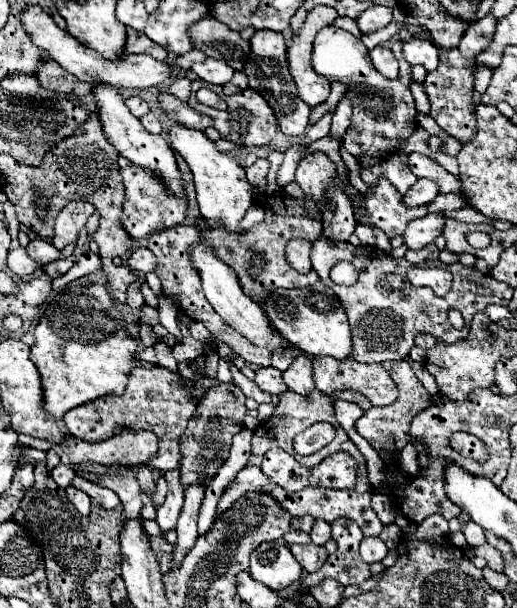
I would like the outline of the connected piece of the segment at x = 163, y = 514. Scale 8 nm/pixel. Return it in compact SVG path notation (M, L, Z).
M179 466L171 472L163 474L169 486L167 492L167 500L161 508L157 508L157 524L161 526L163 534L171 528L175 528L177 518L181 514L181 506L183 506L183 486L179 486Z

